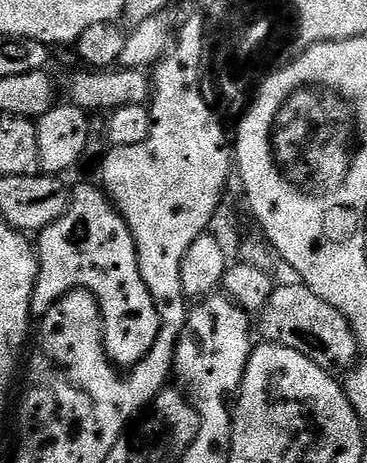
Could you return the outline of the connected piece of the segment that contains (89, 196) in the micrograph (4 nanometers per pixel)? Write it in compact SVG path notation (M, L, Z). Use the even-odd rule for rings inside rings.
M82 183L74 190L64 217L39 231L40 239L35 239L38 265L31 317L43 318L57 300L72 290L88 290L100 304L100 325L104 327L108 358L117 368L131 368L154 348L160 331L160 310L140 271L128 219L116 209L107 193L96 186Z

